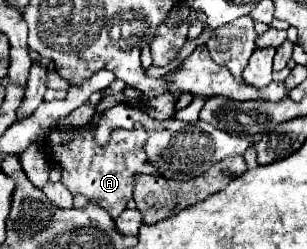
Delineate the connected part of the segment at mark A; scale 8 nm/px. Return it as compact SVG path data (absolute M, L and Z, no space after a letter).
M92 122L82 128L70 128L70 130L52 130L50 144L46 148L52 162L60 166L62 178L60 182L76 196L86 196L88 200L94 200L100 208L104 208L112 218L118 218L122 210L126 208L128 200L132 200L134 192L134 176L138 174L156 174L160 176L158 168L148 160L148 154L144 152L144 144L148 140L148 134L142 124L134 124L132 130L116 128L110 134L110 140L106 146L100 146L94 140L94 130L98 122Z

